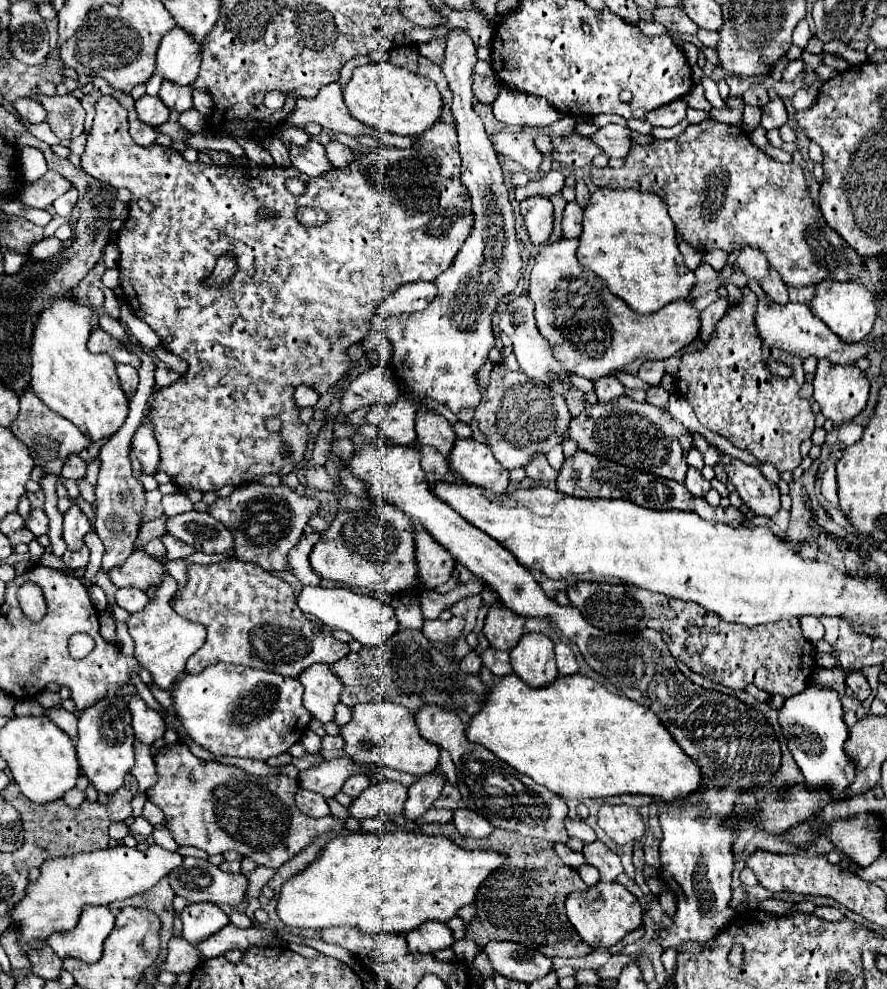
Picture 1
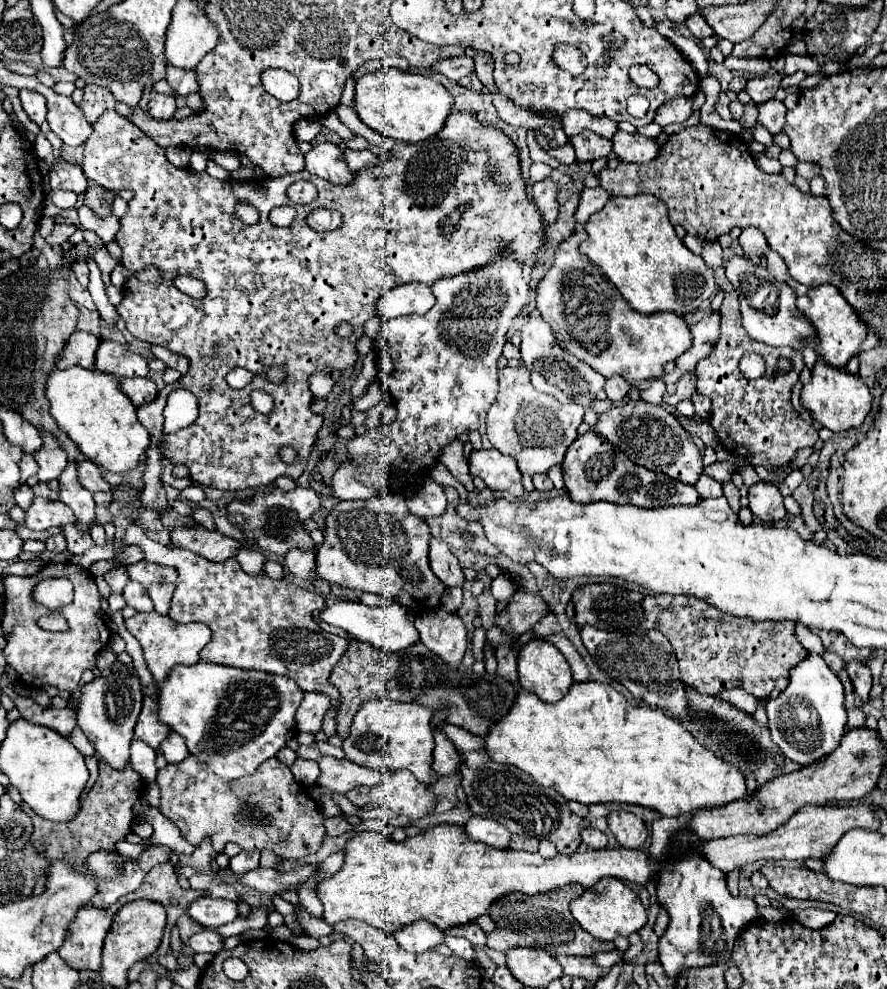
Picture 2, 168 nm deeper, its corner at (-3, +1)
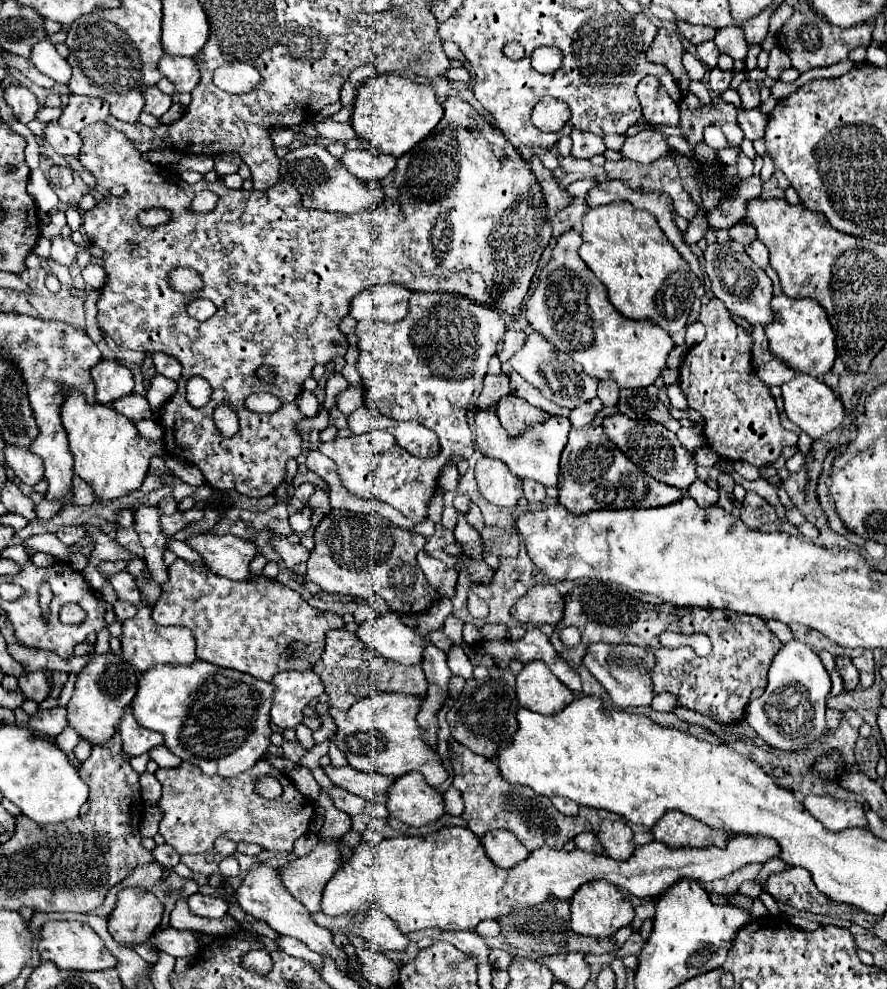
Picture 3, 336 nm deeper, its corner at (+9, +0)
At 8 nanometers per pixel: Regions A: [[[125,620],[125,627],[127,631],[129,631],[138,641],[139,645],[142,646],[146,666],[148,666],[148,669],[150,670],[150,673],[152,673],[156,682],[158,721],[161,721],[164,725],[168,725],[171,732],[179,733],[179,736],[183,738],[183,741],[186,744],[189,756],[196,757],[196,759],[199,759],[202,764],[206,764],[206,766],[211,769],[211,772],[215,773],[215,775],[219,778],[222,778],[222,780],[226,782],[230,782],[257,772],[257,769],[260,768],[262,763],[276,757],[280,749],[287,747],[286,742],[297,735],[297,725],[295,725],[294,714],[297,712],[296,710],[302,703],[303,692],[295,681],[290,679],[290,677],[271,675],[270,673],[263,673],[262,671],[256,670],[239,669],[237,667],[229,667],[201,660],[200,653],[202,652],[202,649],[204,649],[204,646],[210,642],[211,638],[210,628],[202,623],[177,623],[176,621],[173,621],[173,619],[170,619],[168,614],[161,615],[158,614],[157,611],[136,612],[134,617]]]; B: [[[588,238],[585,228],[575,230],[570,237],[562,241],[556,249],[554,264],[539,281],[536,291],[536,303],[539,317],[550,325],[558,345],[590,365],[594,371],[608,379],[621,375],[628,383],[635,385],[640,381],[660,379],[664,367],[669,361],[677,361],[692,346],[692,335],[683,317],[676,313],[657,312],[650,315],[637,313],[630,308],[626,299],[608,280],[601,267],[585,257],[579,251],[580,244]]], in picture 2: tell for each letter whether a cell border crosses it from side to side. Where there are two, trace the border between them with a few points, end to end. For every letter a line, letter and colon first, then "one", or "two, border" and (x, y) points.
A: two, border (201, 660), (192, 664), (176, 664), (156, 684)
B: one

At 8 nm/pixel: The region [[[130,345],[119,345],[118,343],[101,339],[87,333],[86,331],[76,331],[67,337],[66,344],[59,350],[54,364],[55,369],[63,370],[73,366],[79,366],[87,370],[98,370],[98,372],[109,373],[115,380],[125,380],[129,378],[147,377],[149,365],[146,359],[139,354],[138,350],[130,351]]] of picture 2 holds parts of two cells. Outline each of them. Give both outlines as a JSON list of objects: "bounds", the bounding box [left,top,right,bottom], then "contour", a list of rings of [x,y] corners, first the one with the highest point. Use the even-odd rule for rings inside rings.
[{"bounds":[54,331,101,370],"contour":[[[86,331],[72,333],[67,337],[62,350],[59,350],[54,368],[63,370],[79,366],[87,370],[95,370],[95,355],[100,342],[101,338]]]},{"bounds":[95,339,149,380],"contour":[[[101,339],[95,355],[95,370],[109,373],[115,380],[147,377],[149,365],[138,350],[130,351],[130,345]]]}]

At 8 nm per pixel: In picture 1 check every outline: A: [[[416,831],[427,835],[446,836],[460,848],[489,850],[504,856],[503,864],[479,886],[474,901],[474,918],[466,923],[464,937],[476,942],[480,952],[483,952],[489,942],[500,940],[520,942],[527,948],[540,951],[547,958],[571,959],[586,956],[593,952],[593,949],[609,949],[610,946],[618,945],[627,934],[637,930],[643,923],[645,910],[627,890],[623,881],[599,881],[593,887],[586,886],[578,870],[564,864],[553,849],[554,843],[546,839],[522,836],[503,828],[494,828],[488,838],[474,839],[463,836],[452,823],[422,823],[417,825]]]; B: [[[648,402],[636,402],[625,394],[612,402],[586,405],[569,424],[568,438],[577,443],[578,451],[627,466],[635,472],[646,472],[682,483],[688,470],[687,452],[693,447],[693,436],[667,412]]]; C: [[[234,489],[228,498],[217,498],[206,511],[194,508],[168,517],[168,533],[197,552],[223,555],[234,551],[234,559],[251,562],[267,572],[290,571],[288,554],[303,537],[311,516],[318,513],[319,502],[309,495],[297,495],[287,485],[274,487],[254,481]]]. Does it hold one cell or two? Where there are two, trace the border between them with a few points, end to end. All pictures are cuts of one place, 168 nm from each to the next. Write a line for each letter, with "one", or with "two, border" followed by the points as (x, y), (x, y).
A: two, border (587, 886), (584, 890), (574, 890), (566, 898), (564, 912), (578, 935), (592, 949)
B: one
C: two, border (206, 510), (232, 533), (234, 550)

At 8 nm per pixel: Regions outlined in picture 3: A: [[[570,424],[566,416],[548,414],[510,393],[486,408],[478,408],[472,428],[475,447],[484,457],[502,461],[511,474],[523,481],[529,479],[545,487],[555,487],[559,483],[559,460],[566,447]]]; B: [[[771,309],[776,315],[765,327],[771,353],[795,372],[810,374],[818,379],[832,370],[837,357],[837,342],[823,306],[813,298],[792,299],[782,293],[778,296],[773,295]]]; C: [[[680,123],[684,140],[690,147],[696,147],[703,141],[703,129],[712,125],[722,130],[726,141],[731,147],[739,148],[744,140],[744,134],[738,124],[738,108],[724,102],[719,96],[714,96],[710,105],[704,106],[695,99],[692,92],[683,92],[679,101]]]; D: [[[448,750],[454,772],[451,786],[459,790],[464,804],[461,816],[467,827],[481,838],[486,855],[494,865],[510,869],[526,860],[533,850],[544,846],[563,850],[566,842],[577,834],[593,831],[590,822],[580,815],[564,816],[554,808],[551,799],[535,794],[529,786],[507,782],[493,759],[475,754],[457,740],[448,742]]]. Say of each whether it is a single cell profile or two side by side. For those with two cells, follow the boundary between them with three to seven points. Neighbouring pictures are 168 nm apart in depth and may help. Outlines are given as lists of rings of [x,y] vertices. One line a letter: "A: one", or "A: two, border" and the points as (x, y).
A: two, border (498, 402), (496, 415), (511, 436), (541, 422), (548, 414)
B: one
C: one
D: two, border (481, 839), (490, 829), (509, 830), (531, 852)

